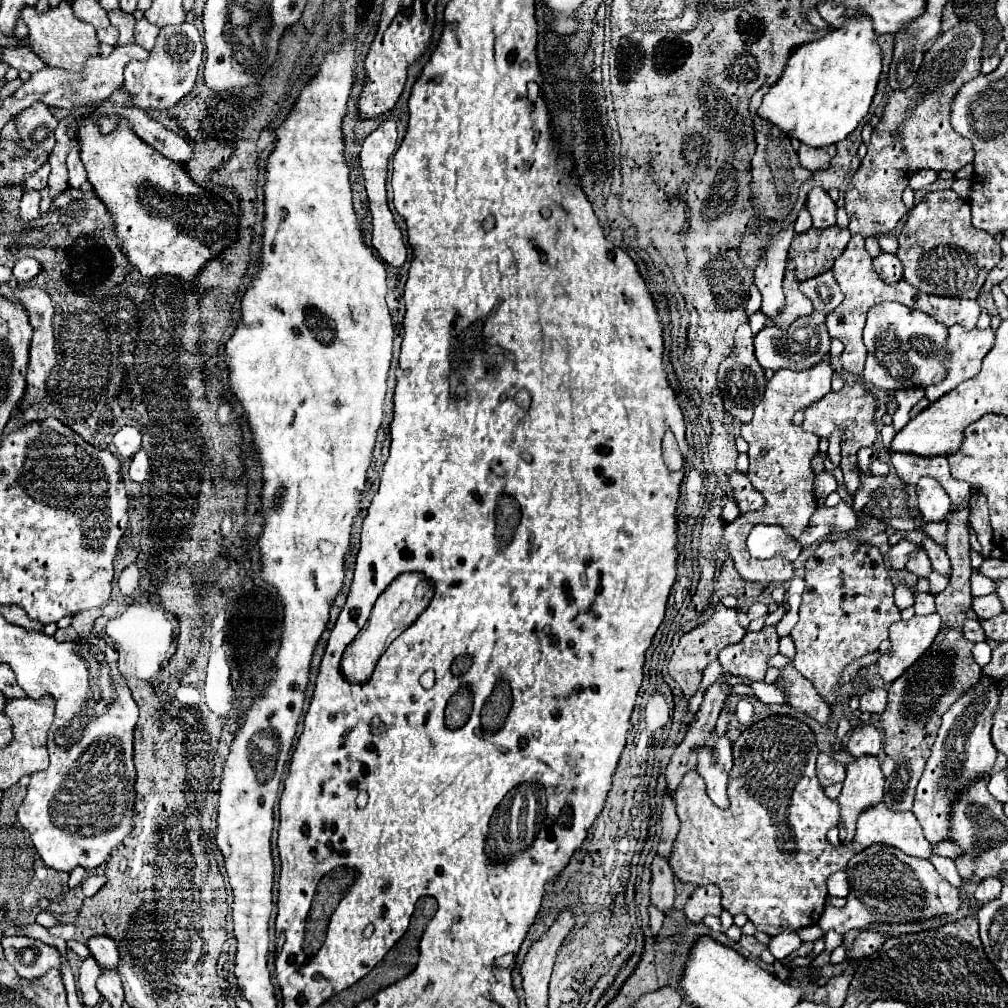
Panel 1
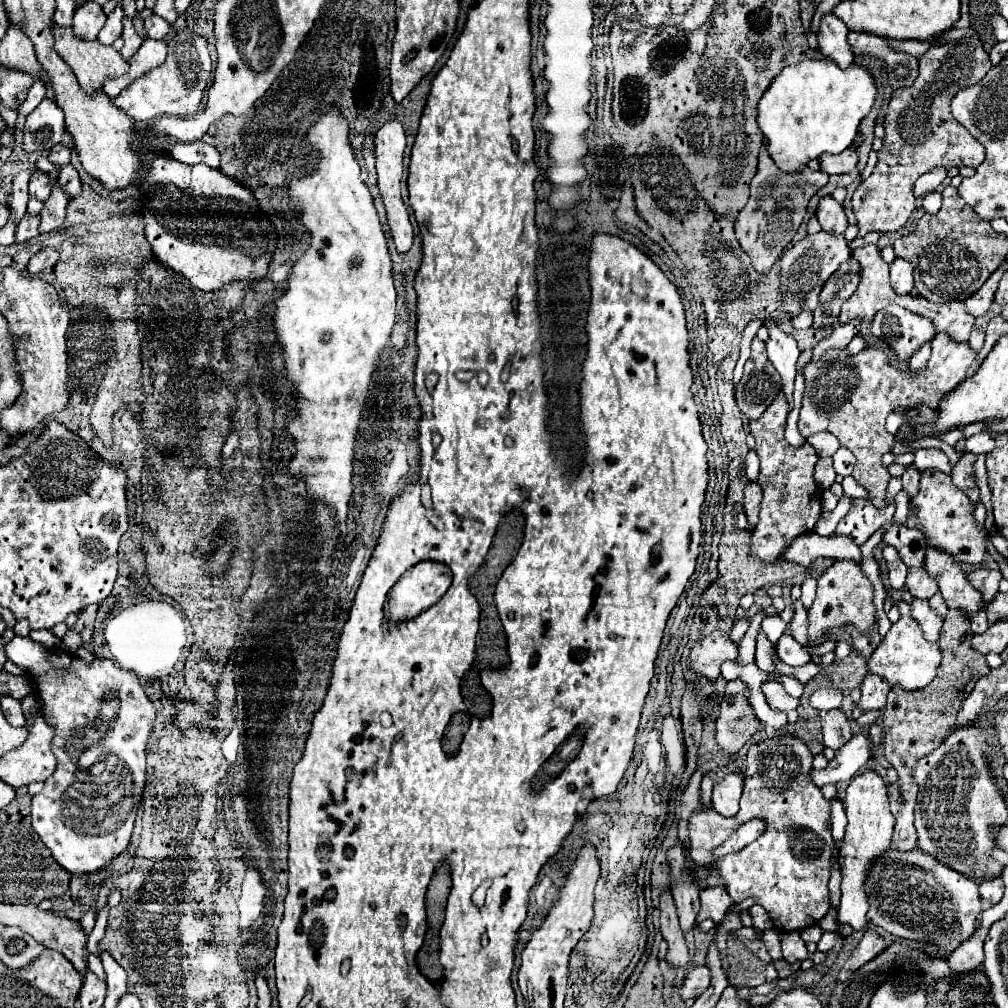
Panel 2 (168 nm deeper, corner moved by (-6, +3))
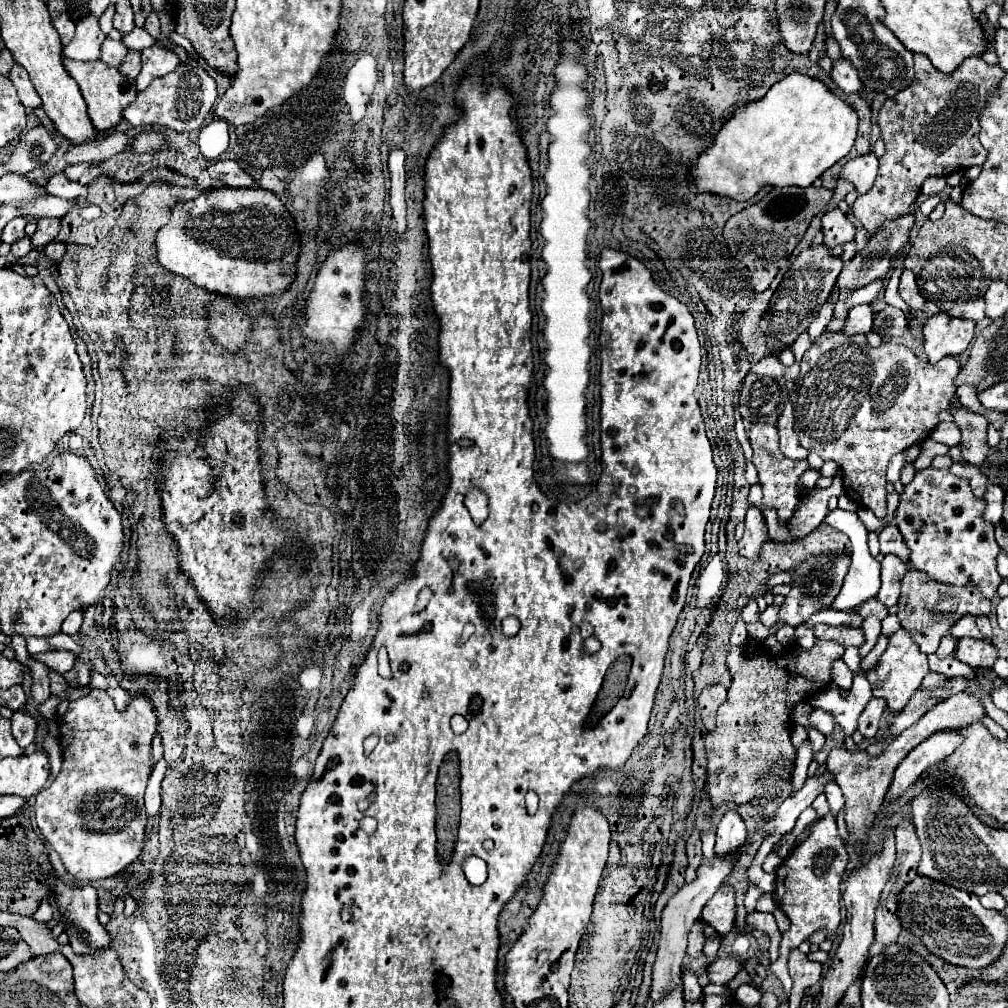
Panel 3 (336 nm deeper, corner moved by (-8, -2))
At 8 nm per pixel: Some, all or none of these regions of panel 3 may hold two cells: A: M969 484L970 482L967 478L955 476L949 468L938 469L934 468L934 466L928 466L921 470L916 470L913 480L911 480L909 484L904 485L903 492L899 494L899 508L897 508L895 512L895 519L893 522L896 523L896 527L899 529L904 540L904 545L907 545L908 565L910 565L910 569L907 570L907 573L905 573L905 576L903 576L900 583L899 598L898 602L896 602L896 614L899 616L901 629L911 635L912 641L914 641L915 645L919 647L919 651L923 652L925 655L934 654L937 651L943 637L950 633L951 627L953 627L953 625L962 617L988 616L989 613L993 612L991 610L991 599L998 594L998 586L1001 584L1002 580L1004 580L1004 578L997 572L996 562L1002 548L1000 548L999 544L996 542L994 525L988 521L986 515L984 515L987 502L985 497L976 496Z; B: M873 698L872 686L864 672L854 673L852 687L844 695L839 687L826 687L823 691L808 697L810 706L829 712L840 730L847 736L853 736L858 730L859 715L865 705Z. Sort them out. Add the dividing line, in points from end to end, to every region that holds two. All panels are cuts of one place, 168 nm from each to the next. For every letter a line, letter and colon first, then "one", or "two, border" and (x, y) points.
A: two, border (910, 569), (917, 569), (932, 580), (940, 581), (943, 584), (973, 586), (990, 601)
B: one

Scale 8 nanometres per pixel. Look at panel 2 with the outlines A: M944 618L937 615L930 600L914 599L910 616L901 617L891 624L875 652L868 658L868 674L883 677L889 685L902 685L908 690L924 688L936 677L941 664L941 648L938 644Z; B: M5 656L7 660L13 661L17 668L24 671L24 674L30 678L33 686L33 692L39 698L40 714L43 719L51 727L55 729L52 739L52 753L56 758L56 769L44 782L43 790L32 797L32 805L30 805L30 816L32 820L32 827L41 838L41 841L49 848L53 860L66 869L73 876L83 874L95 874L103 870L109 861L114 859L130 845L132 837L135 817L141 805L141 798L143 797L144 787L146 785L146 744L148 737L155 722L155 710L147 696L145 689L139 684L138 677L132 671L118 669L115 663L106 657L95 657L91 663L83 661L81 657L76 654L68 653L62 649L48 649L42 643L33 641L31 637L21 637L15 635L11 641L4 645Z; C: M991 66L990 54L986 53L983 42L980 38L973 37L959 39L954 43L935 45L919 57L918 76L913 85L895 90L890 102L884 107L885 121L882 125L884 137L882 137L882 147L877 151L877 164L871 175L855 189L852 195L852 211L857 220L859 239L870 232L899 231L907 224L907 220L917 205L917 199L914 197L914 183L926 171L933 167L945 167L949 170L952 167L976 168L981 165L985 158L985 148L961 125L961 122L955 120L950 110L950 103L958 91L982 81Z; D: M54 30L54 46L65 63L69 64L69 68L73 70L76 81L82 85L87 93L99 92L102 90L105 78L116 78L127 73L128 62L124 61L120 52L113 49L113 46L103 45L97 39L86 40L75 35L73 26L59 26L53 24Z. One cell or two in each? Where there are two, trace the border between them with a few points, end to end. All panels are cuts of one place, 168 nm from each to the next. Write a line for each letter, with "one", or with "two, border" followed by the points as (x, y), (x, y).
A: two, border (910, 616), (918, 623), (928, 640), (937, 642)
B: one
C: one
D: one

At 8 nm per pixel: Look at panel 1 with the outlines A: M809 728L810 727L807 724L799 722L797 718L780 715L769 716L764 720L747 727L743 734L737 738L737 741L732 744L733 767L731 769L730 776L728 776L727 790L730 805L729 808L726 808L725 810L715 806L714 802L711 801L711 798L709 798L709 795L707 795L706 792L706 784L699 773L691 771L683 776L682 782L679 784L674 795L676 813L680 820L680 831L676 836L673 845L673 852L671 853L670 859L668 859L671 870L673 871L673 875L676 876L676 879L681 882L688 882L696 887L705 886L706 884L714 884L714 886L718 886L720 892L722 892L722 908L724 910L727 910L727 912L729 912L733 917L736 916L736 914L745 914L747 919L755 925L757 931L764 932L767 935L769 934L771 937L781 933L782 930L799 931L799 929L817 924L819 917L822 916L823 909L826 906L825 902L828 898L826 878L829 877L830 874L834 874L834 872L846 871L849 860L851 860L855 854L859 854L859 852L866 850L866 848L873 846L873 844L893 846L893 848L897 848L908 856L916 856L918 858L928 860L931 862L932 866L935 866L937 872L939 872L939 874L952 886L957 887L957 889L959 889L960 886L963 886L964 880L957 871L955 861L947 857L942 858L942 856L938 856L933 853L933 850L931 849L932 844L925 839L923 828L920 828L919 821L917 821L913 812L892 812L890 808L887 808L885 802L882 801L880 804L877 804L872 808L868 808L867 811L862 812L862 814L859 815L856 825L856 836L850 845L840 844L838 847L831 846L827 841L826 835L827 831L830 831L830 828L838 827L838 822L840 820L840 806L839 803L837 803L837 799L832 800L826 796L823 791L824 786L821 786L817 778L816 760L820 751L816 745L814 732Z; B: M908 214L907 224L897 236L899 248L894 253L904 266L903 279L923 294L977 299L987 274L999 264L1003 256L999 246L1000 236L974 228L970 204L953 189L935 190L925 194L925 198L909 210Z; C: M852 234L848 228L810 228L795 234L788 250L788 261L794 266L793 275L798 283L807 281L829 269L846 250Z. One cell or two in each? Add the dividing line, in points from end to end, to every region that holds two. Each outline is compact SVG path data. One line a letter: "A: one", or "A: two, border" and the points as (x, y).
A: one
B: one
C: one

